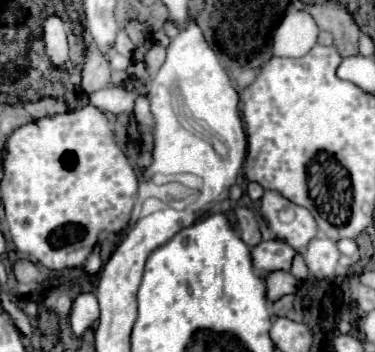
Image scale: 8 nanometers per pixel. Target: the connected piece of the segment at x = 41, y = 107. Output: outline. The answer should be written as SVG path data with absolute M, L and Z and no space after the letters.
M46 99L46 101L38 101L38 103L22 103L24 109L28 113L32 113L34 119L42 119L42 117L50 117L50 115L56 115L56 113L64 113L68 111L66 103L62 99Z

